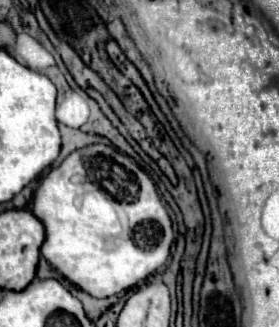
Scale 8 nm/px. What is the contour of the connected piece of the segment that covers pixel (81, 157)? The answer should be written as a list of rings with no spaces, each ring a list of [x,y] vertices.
[[[90,144],[74,150],[40,180],[32,212],[46,228],[42,256],[94,298],[134,288],[170,256],[174,230],[152,178],[114,146]]]

